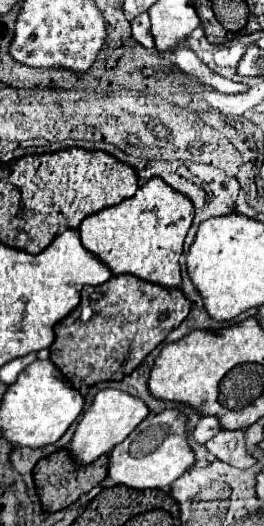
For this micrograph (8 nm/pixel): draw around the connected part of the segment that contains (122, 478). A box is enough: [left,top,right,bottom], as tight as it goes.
[109,408,195,490]

